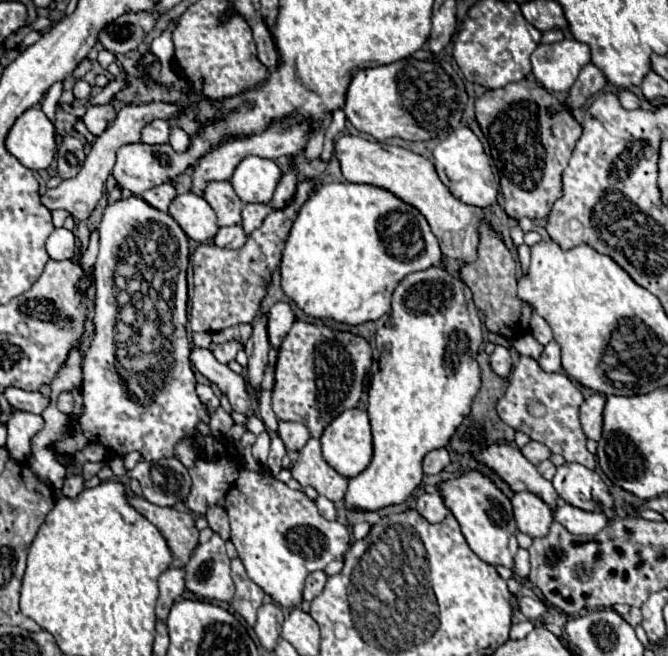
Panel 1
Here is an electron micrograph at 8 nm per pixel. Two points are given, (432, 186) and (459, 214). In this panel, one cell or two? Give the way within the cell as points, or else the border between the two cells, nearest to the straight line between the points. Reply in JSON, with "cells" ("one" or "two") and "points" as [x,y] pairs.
{"cells":"one","points":[[446,203]]}

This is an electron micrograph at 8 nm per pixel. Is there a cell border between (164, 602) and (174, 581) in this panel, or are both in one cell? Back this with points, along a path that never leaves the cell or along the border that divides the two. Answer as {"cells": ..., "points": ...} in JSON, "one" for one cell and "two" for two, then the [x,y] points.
{"cells":"one","points":[[163,591]]}

